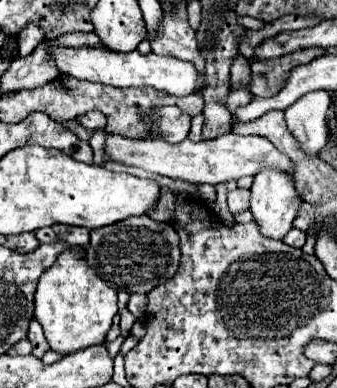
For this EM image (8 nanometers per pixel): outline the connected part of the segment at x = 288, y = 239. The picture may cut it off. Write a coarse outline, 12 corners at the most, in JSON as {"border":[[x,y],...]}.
{"border":[[291,228],[283,238],[285,244],[301,248],[307,240],[307,234]]}

